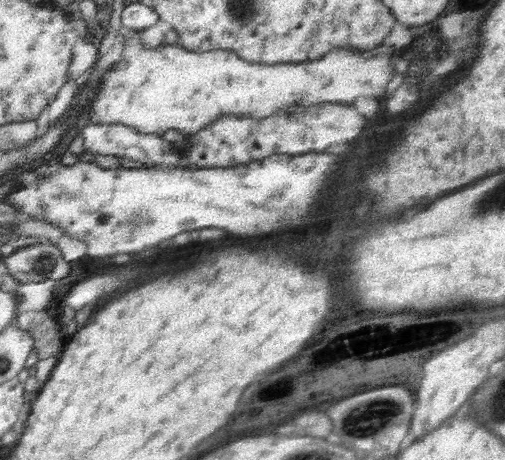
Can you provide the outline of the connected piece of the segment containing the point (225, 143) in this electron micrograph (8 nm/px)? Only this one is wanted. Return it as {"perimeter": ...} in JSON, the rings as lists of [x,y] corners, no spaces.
{"perimeter":[[[320,103],[302,109],[281,110],[266,118],[223,114],[204,131],[190,134],[193,146],[184,151],[189,164],[199,168],[228,168],[272,155],[322,153],[336,142],[348,142],[362,132],[362,116],[352,105]]]}

